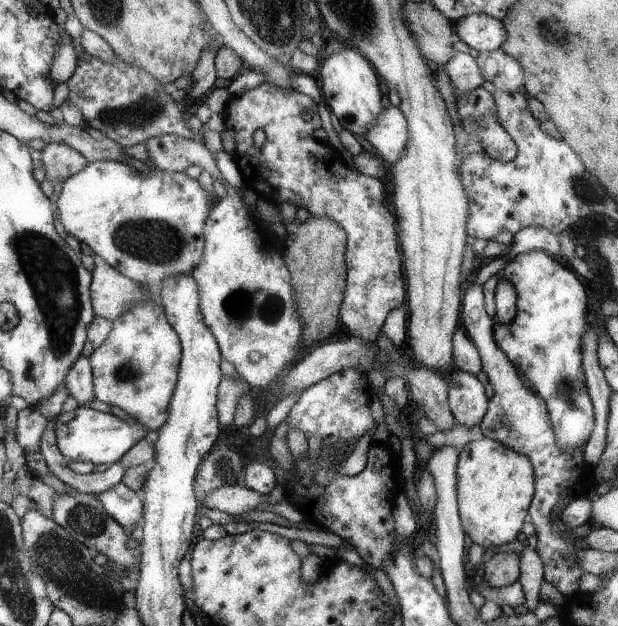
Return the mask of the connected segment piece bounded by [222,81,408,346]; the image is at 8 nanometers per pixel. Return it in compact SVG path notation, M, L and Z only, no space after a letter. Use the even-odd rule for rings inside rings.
M265 81L255 88L245 91L239 96L232 96L227 106L223 108L222 116L226 128L224 131L232 132L236 140L236 152L232 154L236 166L244 177L246 189L252 189L261 198L281 205L288 202L296 208L306 208L314 218L328 216L334 220L347 234L347 289L344 290L343 304L340 305L340 318L350 336L356 336L374 346L376 338L382 330L384 320L394 308L405 304L406 288L404 288L404 274L402 274L402 251L399 246L399 223L394 220L392 212L386 208L386 188L379 178L369 177L363 173L352 172L338 160L342 156L334 156L334 152L314 138L314 130L318 132L320 115L316 102L310 96L295 91L280 88L274 82ZM302 112L310 112L312 120L304 120ZM264 130L269 135L262 148L254 146L254 132Z

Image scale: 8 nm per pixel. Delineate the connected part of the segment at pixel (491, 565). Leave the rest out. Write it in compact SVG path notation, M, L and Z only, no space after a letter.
M499 552L484 563L484 580L492 588L506 588L519 582L520 555L515 552Z

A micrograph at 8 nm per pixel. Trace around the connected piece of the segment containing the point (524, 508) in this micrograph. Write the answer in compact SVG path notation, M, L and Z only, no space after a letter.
M484 437L482 440L468 442L464 448L460 447L456 476L459 515L468 543L487 550L490 546L496 547L514 540L526 521L530 500L535 496L535 471L530 460L500 442Z

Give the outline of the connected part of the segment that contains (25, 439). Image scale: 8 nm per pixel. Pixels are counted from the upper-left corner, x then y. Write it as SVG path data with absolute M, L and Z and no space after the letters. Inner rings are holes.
M29 406L19 412L15 436L26 454L41 452L42 434L52 425L52 422L46 419L35 406Z

